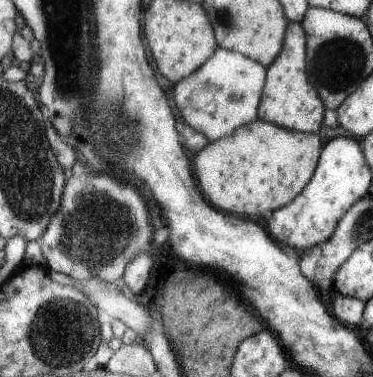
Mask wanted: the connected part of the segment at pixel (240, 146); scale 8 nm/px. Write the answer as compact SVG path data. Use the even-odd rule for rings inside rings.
M262 119L221 139L209 141L194 157L198 189L206 193L214 207L244 217L266 217L300 195L312 179L322 151L318 135L289 130Z

